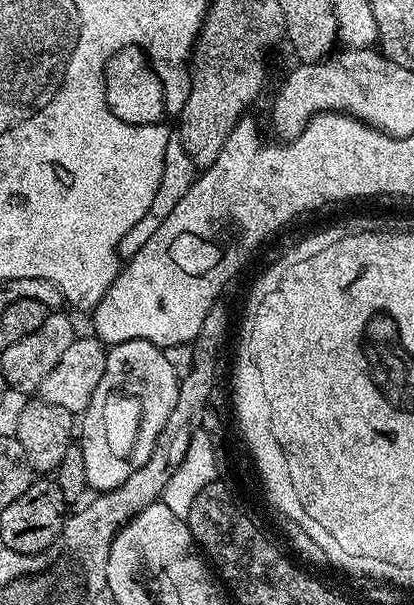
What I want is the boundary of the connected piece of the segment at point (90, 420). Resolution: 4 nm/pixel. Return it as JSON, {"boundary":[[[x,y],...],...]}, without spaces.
{"boundary":[[[126,340],[122,344],[111,347],[105,356],[105,371],[98,386],[94,389],[89,406],[82,413],[84,423],[78,426],[78,450],[84,461],[84,478],[93,486],[93,491],[105,492],[116,490],[146,460],[150,460],[150,452],[154,452],[154,444],[174,409],[178,400],[180,379],[174,376],[174,367],[166,361],[163,349],[146,340]]]}

